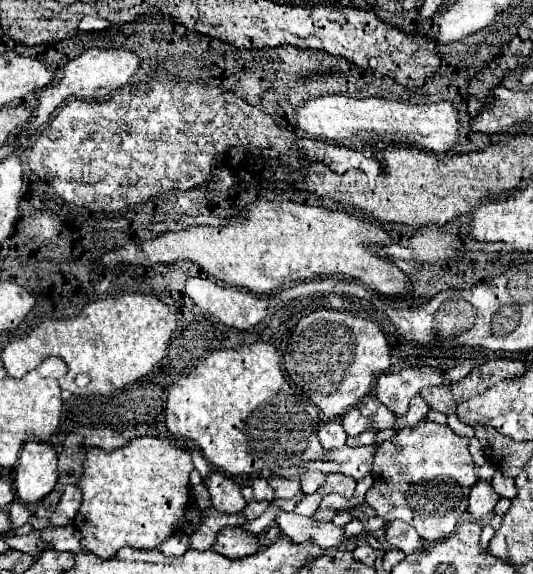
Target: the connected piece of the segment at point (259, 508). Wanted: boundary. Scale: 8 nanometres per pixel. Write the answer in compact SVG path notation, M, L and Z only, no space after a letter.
M262 501L262 502L250 502L246 505L242 511L245 514L245 517L248 521L254 520L260 517L270 506L271 502Z

